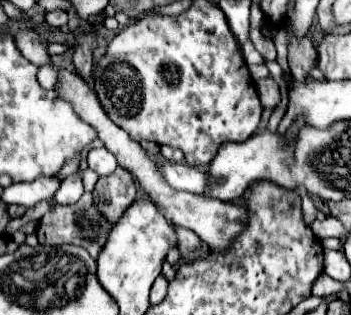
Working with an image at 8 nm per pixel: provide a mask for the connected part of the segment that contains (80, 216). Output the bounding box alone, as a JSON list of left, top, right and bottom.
[37,191,111,259]

